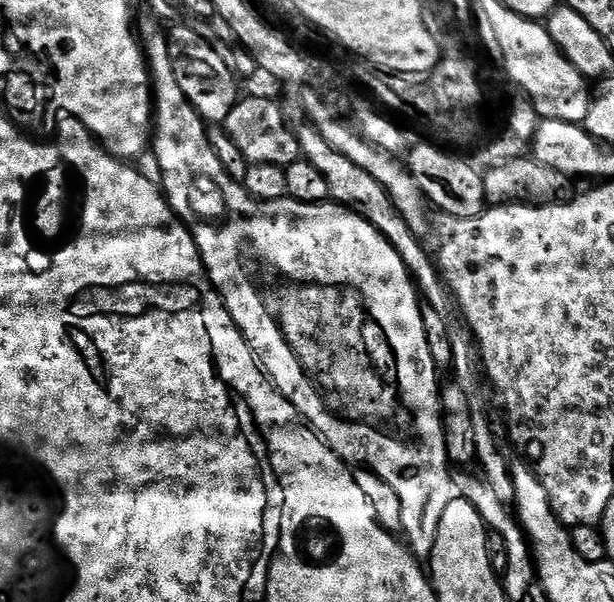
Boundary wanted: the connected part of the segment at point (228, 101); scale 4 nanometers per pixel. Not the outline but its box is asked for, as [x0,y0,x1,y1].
[169,26,239,124]

